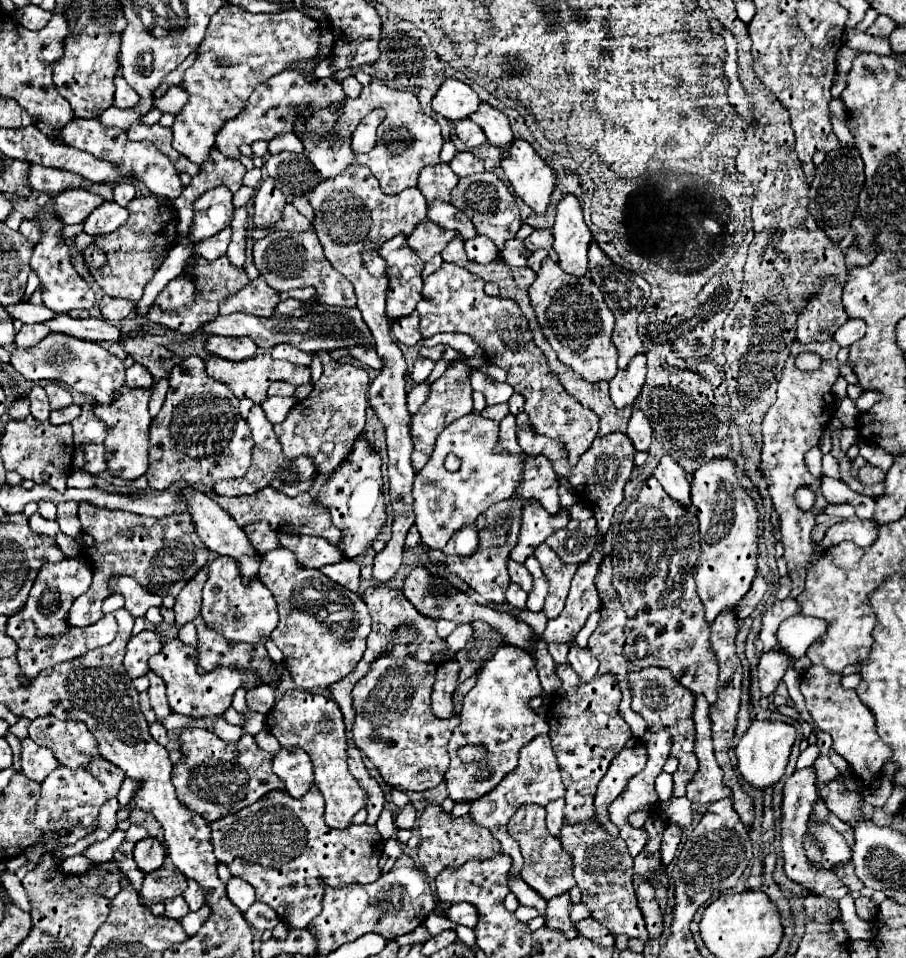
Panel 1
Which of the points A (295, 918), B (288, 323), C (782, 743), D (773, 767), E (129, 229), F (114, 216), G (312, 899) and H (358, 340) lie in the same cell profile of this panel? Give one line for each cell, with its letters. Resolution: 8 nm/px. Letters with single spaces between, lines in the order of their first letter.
A G
B H
C D
E
F

